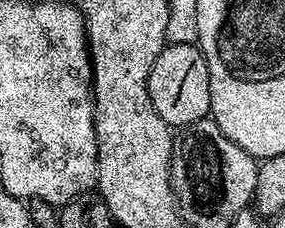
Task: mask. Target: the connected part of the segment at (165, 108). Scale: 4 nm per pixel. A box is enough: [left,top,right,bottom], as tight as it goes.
[148,44,209,127]

